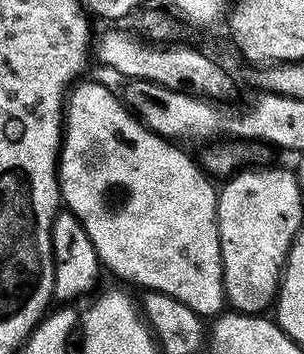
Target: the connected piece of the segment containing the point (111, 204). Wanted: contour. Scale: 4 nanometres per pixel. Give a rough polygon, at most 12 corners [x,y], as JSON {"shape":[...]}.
{"shape":[[80,83],[58,166],[101,266],[225,308],[213,178]]}

